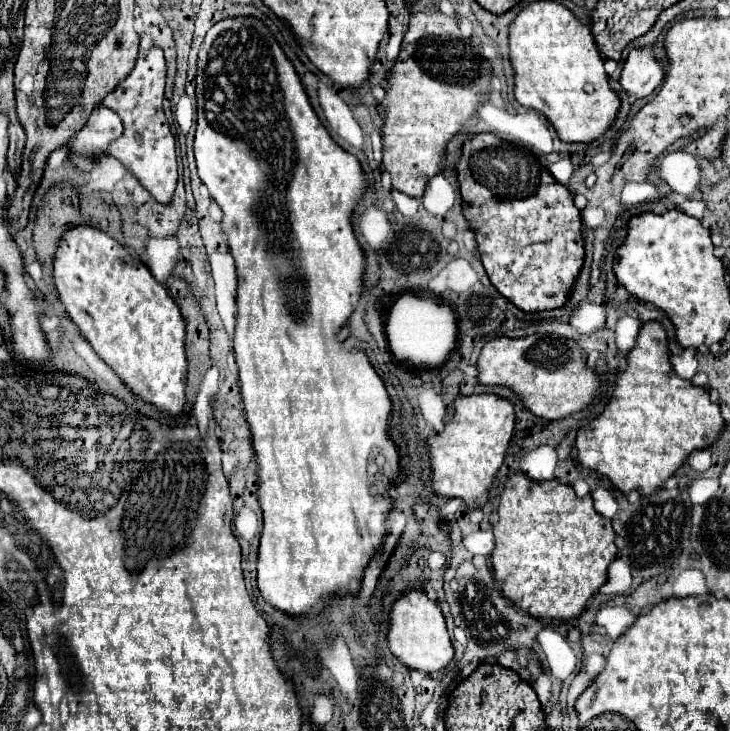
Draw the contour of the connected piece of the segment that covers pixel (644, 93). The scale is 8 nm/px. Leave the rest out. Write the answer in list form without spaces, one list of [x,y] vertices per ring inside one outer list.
[[[652,45],[634,47],[628,53],[620,83],[628,93],[636,97],[648,97],[664,79],[666,61],[656,57]]]

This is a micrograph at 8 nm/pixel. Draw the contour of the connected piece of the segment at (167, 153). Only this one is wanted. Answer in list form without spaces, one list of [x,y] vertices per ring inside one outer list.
[[[156,47],[142,49],[132,73],[104,97],[104,105],[114,109],[124,123],[124,133],[118,141],[110,145],[112,157],[116,157],[122,165],[126,165],[134,177],[152,193],[152,197],[160,203],[168,203],[174,197],[176,189],[176,139],[172,127],[166,121],[162,101],[164,101],[164,53]]]

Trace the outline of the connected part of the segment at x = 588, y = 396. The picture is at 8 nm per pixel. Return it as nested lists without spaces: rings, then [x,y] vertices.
[[[528,335],[528,337],[494,337],[478,359],[478,381],[484,385],[510,387],[524,405],[542,419],[564,419],[592,405],[600,391],[600,373],[588,367],[578,341],[558,335]]]

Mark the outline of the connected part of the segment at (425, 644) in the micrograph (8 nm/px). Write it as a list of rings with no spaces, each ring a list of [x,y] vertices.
[[[408,591],[404,593],[392,607],[390,613],[390,631],[388,631],[388,647],[410,669],[418,669],[424,673],[438,673],[446,669],[446,665],[454,659],[454,647],[448,635],[446,619],[440,607],[426,597],[424,591]]]

